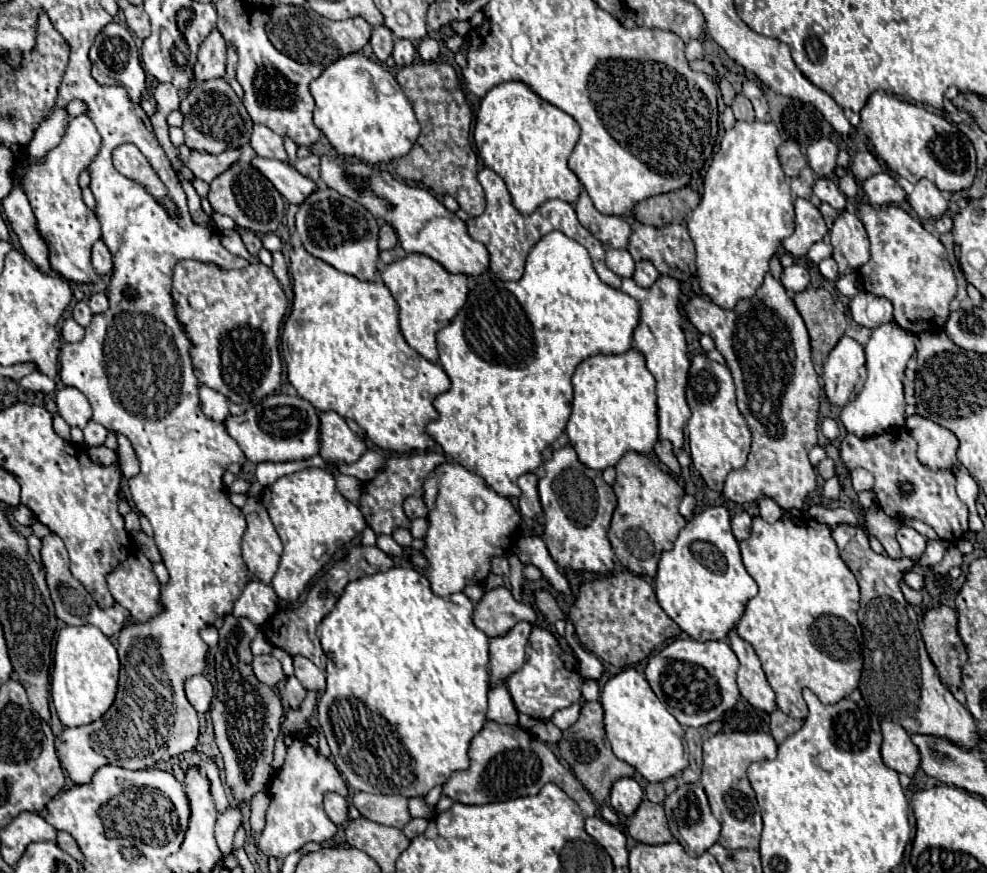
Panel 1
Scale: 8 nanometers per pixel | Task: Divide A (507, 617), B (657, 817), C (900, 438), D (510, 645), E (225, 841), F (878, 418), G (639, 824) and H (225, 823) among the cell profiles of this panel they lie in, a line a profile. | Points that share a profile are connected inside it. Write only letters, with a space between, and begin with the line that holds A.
A
B G
C
D
E H
F

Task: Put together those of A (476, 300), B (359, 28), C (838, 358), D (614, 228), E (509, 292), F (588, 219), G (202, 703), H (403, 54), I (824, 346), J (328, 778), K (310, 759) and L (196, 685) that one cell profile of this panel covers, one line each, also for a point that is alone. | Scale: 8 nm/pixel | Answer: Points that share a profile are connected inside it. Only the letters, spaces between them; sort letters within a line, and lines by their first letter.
A E
B
C
D F
G L
H
I
J K

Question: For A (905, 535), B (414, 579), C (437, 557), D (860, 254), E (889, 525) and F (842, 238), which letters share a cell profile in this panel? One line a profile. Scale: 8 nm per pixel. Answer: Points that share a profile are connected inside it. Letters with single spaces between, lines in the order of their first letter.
A
B
C
D F
E

